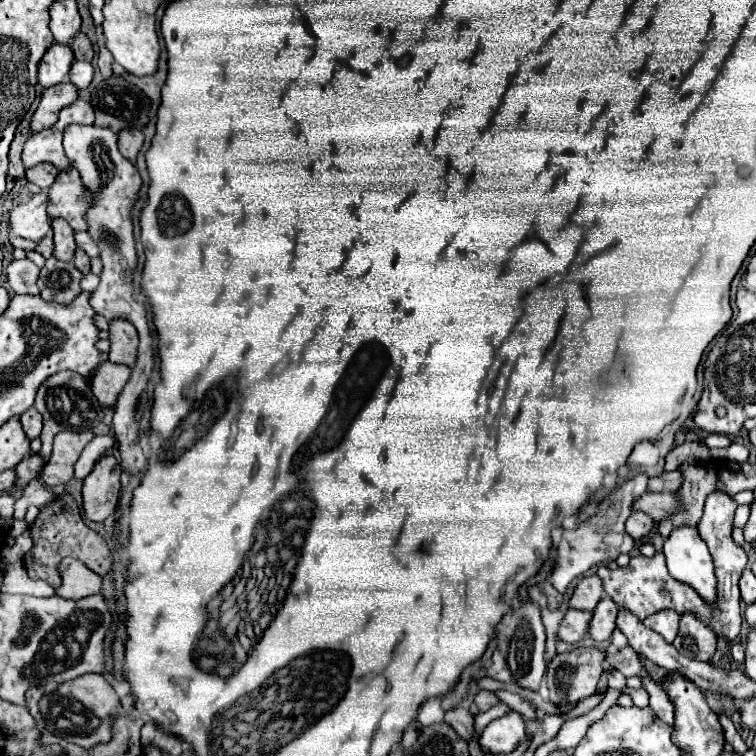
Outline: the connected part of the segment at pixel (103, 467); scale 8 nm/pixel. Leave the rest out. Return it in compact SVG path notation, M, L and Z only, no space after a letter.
M104 455L84 479L84 511L90 521L104 523L118 505L120 497L120 463L114 455Z

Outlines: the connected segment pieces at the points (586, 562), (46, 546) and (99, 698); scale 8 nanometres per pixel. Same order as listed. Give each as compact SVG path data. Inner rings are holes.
M638 473L632 479L624 481L620 487L616 487L612 493L608 493L600 503L598 503L598 513L586 519L584 523L578 525L578 529L564 531L562 541L558 543L556 549L556 565L550 573L550 583L560 593L565 593L568 585L574 581L574 577L586 573L590 567L606 561L614 561L620 553L630 553L636 547L636 541L626 533L624 523L628 515L632 513L632 503L646 491L648 475Z
M62 495L54 501L50 501L48 505L44 505L40 509L36 521L30 525L30 531L32 531L34 545L22 559L24 567L32 579L44 579L54 589L58 589L62 583L60 573L58 573L58 565L60 565L62 557L80 559L86 567L92 567L92 571L96 571L100 577L104 577L112 567L112 555L110 555L106 541L82 521L78 503L70 495Z
M96 673L80 675L68 683L62 683L62 687L44 695L40 701L40 709L46 719L46 729L54 733L58 739L66 739L68 743L76 743L84 749L92 749L112 739L114 711L118 705L120 699L112 685L104 679L104 675Z

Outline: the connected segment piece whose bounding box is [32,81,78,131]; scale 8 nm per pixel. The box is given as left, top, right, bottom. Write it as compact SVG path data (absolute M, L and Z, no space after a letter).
M68 81L44 89L40 105L32 117L32 131L50 129L58 121L60 109L74 103L76 99L78 99L78 89L76 89L76 85L72 85Z

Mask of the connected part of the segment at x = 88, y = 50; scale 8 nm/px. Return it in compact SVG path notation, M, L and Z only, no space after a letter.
M78 33L72 41L72 51L76 55L76 59L80 61L92 61L94 59L94 49L92 49L92 43L90 39L84 35L84 33Z

